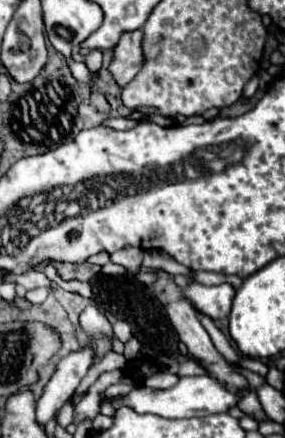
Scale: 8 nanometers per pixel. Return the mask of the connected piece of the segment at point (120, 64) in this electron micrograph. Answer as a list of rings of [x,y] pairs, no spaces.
[[[140,30],[132,34],[122,34],[120,42],[112,52],[108,70],[120,88],[126,86],[136,76],[136,70],[140,70],[140,62],[144,62],[144,54],[140,54],[140,38],[142,38]]]

